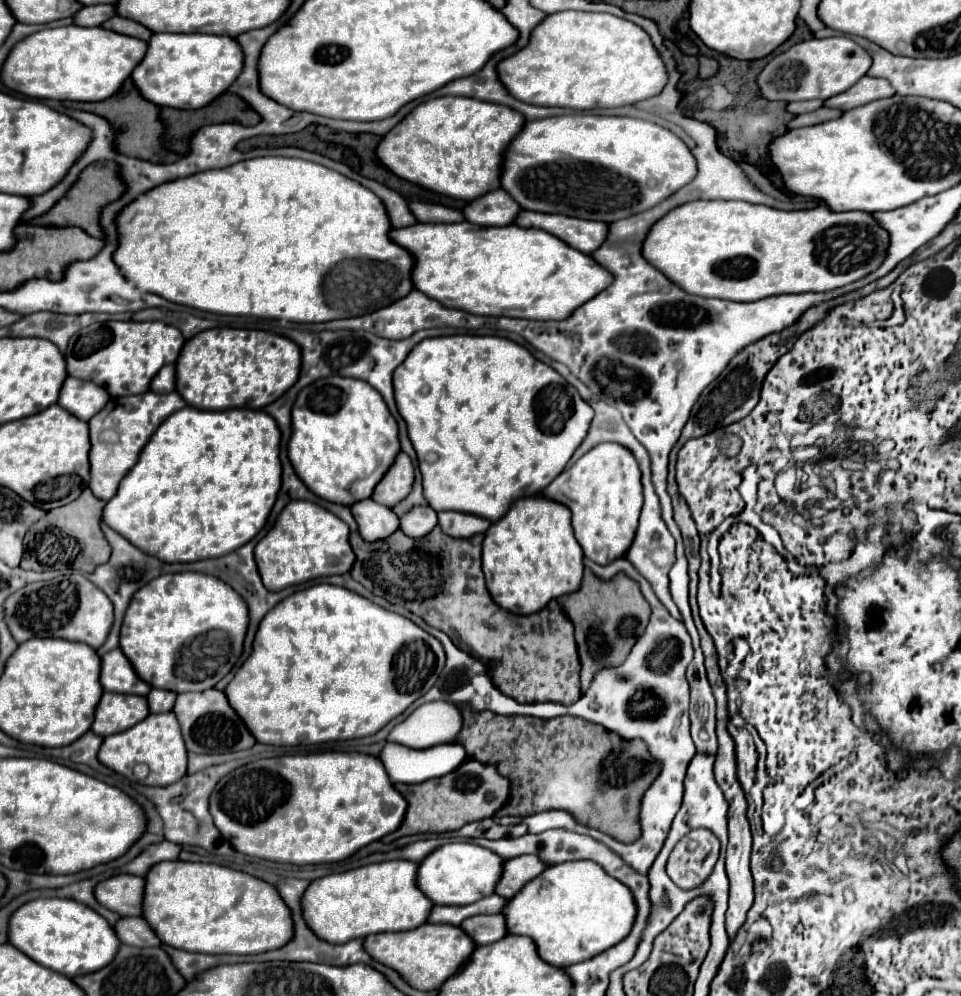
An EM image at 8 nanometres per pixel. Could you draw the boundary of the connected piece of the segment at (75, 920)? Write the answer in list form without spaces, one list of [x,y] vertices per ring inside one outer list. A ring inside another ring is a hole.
[[[41,897],[41,899],[27,901],[9,917],[9,943],[13,943],[21,953],[41,963],[43,967],[63,973],[71,979],[81,973],[93,973],[93,969],[101,969],[101,965],[107,965],[115,957],[119,941],[117,941],[117,935],[113,933],[113,927],[107,923],[107,919],[103,919],[91,907],[73,899]]]

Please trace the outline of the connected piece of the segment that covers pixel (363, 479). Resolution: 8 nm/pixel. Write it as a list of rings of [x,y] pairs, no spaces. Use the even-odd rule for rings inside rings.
[[[329,377],[317,385],[305,387],[293,405],[293,435],[289,441],[289,459],[299,479],[321,499],[351,507],[357,501],[369,499],[375,485],[383,479],[387,469],[393,465],[399,445],[399,427],[395,417],[389,413],[383,397],[361,379]]]

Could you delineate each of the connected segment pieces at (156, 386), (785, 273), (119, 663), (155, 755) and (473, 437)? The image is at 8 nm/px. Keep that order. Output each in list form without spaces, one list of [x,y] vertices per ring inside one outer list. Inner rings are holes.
[[[165,365],[165,369],[161,369],[161,373],[157,373],[157,377],[153,379],[151,391],[157,391],[157,393],[175,391],[175,365]]]
[[[689,201],[651,225],[643,241],[643,257],[671,283],[691,295],[729,301],[759,301],[771,295],[831,291],[875,271],[885,259],[889,235],[869,213],[835,213],[829,207],[779,211],[745,201]]]
[[[113,649],[101,657],[99,683],[103,691],[111,693],[129,693],[129,695],[149,693],[149,685],[135,675],[131,663],[119,649]]]
[[[173,711],[161,715],[147,715],[141,723],[133,725],[131,729],[105,737],[97,759],[101,765],[127,777],[129,781],[133,781],[133,767],[137,763],[145,763],[149,767],[149,775],[143,781],[143,785],[153,787],[165,787],[169,783],[175,783],[187,773],[187,749],[181,741],[181,729]]]
[[[449,335],[449,337],[425,339],[425,341],[421,341],[421,345],[415,345],[413,351],[409,353],[409,357],[397,367],[397,373],[393,375],[393,385],[395,385],[395,401],[399,407],[399,413],[407,423],[409,439],[417,451],[417,457],[419,457],[419,469],[423,473],[423,489],[425,489],[427,503],[435,511],[471,513],[471,515],[485,517],[491,523],[499,521],[515,501],[523,499],[525,491],[527,491],[527,497],[537,495],[565,469],[567,461],[571,459],[575,449],[585,439],[585,435],[591,427],[591,419],[595,415],[591,405],[587,401],[583,401],[581,395],[577,393],[577,389],[573,385],[569,385],[553,367],[537,361],[525,347],[521,347],[509,339],[503,339],[503,337]]]

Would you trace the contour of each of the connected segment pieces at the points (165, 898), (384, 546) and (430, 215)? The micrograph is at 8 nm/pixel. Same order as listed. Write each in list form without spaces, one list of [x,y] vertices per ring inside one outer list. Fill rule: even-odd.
[[[161,861],[145,875],[143,917],[153,927],[163,945],[191,951],[191,953],[235,953],[255,955],[273,951],[289,941],[289,909],[277,897],[277,889],[253,875],[221,867],[217,863],[191,861]]]
[[[435,527],[421,543],[401,533],[393,533],[385,541],[367,543],[359,533],[351,533],[351,547],[357,561],[351,577],[373,595],[385,597],[389,603],[409,609],[425,619],[431,627],[441,629],[451,641],[481,661],[491,675],[495,687],[519,703],[555,701],[573,705],[579,697],[579,657],[573,637],[573,625],[561,613],[557,601],[533,615],[513,615],[501,611],[485,587],[481,571],[483,535],[471,539],[451,539]]]
[[[413,201],[413,203],[409,203],[409,211],[415,215],[415,219],[419,223],[459,223],[459,221],[463,221],[461,211],[449,209],[443,205],[433,205],[433,203]]]

